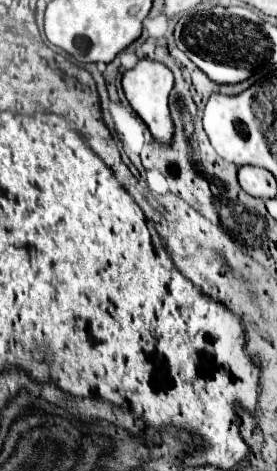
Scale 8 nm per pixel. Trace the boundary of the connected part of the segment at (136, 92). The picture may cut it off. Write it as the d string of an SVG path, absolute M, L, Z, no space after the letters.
M144 57L144 59L138 59L136 67L122 73L122 87L124 87L124 93L126 93L126 99L128 99L130 107L142 117L142 121L152 131L154 139L160 141L160 143L170 143L172 141L172 131L174 131L170 113L168 113L168 95L174 87L172 71L164 63Z

